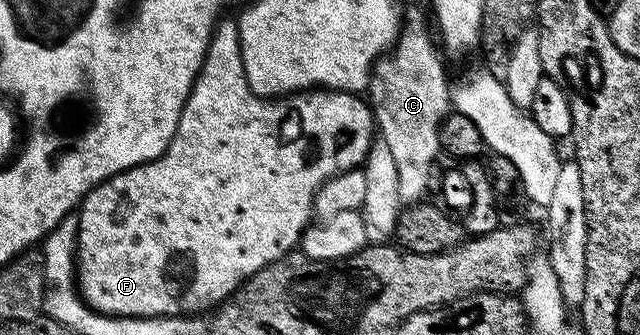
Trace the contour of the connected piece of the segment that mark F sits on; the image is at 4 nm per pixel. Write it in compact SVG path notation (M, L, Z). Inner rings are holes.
M228 16L221 17L216 23L216 28L212 32L212 38L208 41L208 51L202 60L202 68L198 72L198 76L192 85L190 96L186 100L186 104L182 108L182 116L178 120L178 128L174 132L174 136L170 140L170 144L166 148L166 152L162 152L162 156L158 156L152 162L144 162L141 166L130 168L126 172L116 174L113 178L107 178L102 184L98 184L86 197L78 207L80 219L78 220L78 240L76 241L76 284L78 293L84 299L91 310L97 310L100 314L106 314L114 318L167 318L169 316L196 316L200 310L211 311L213 308L220 306L226 298L228 298L250 275L256 274L266 264L270 264L274 260L278 260L283 254L291 254L299 247L300 237L304 235L304 231L308 229L313 221L312 201L314 196L322 188L322 184L326 184L336 174L343 174L345 170L354 170L363 167L368 153L372 147L374 139L377 137L376 120L372 117L371 105L360 94L347 94L341 90L326 90L323 88L313 88L303 92L297 92L279 98L260 98L250 88L250 84L246 80L246 68L242 64L242 52L240 51L240 28L235 21L232 22Z

